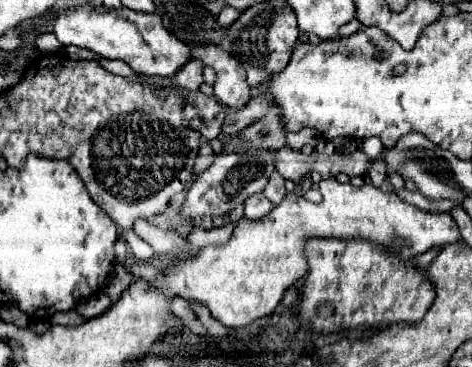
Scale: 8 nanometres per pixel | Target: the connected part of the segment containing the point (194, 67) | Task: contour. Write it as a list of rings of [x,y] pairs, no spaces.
[[[190,60],[174,76],[160,78],[160,76],[142,76],[142,74],[138,74],[138,80],[142,84],[168,84],[168,86],[180,86],[184,90],[198,90],[198,86],[202,84],[202,66],[204,64],[200,60]]]

